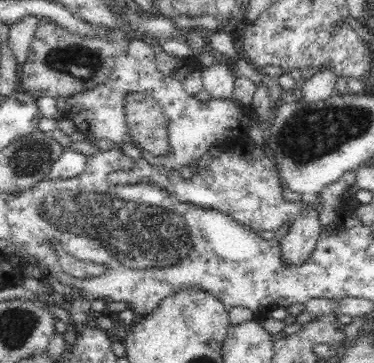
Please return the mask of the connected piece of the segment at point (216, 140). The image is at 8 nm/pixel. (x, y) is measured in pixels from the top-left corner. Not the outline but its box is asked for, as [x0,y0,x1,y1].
[62,38,245,170]

